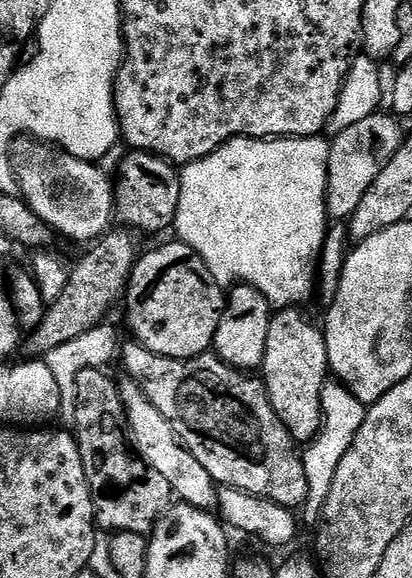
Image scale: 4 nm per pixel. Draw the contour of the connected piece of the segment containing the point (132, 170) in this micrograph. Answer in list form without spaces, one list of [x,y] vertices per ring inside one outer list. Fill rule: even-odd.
[[[133,150],[128,154],[130,156],[123,157],[118,166],[117,176],[115,172],[113,211],[116,223],[137,234],[172,229],[177,218],[181,193],[178,169],[165,157],[154,156],[152,152]]]

